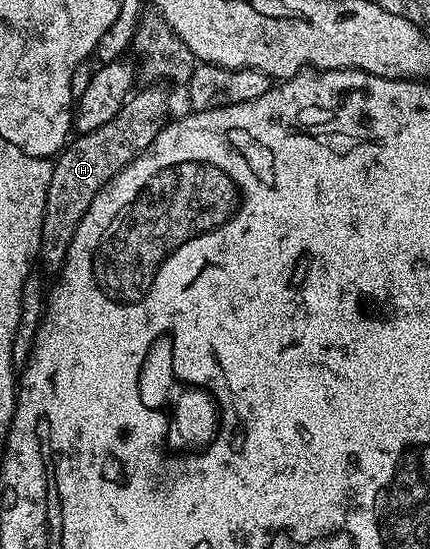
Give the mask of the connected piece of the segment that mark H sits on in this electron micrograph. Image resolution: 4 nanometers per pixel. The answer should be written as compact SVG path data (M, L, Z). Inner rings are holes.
M140 88L128 97L121 111L117 111L117 115L109 119L109 123L97 127L97 131L78 134L63 152L54 158L49 191L45 199L38 256L45 268L52 271L63 268L69 255L69 243L73 243L73 235L77 235L77 223L81 223L85 211L89 211L89 203L93 203L97 191L101 191L101 187L105 187L129 163L133 163L137 155L144 153L149 143L157 139L157 135L167 124L167 93L163 90L166 88L147 88L151 89Z

